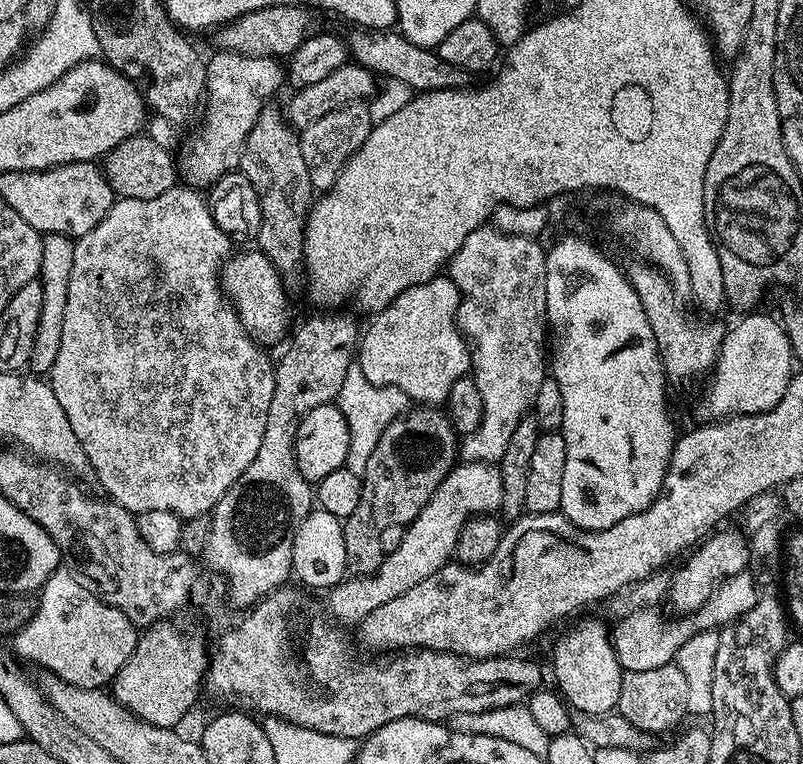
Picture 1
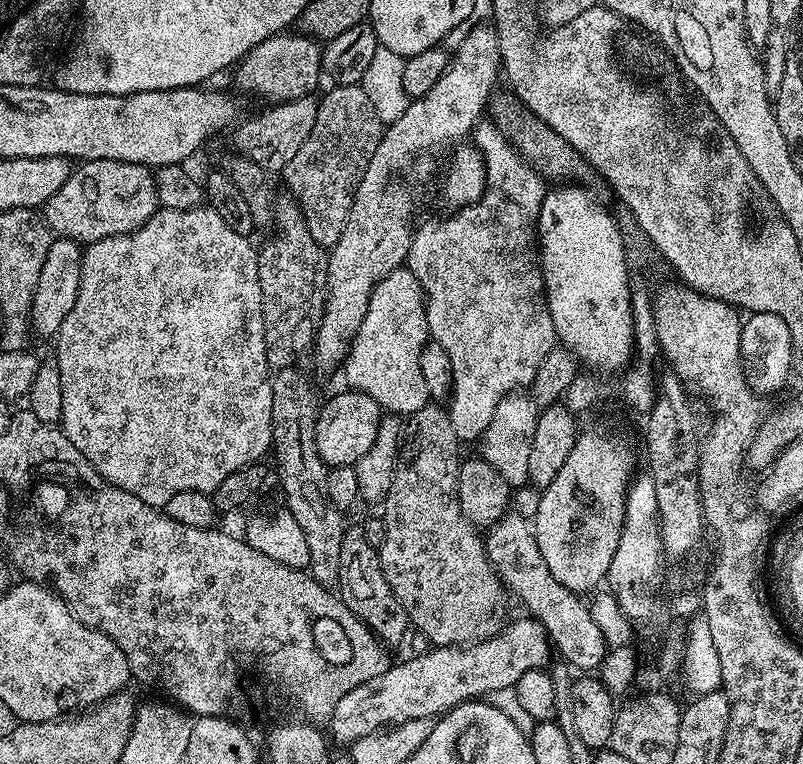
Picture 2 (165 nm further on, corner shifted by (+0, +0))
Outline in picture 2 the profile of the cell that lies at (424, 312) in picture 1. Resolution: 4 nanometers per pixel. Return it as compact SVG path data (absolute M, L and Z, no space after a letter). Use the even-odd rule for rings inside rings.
M407 266L395 268L390 274L386 274L386 278L382 278L382 282L378 282L378 286L374 286L366 318L362 318L358 334L348 345L348 355L342 365L342 373L348 379L347 387L374 398L374 402L378 402L385 413L411 414L430 403L420 365L420 355L430 339L424 302L424 291L420 289L418 278L414 278Z

